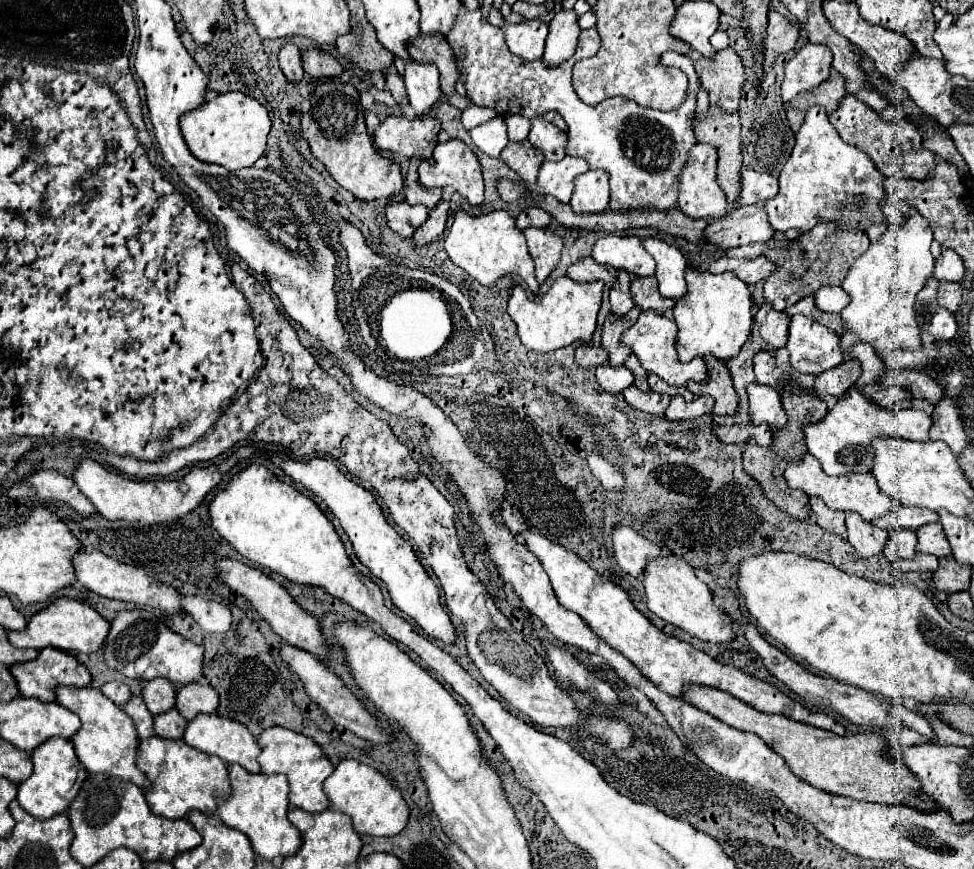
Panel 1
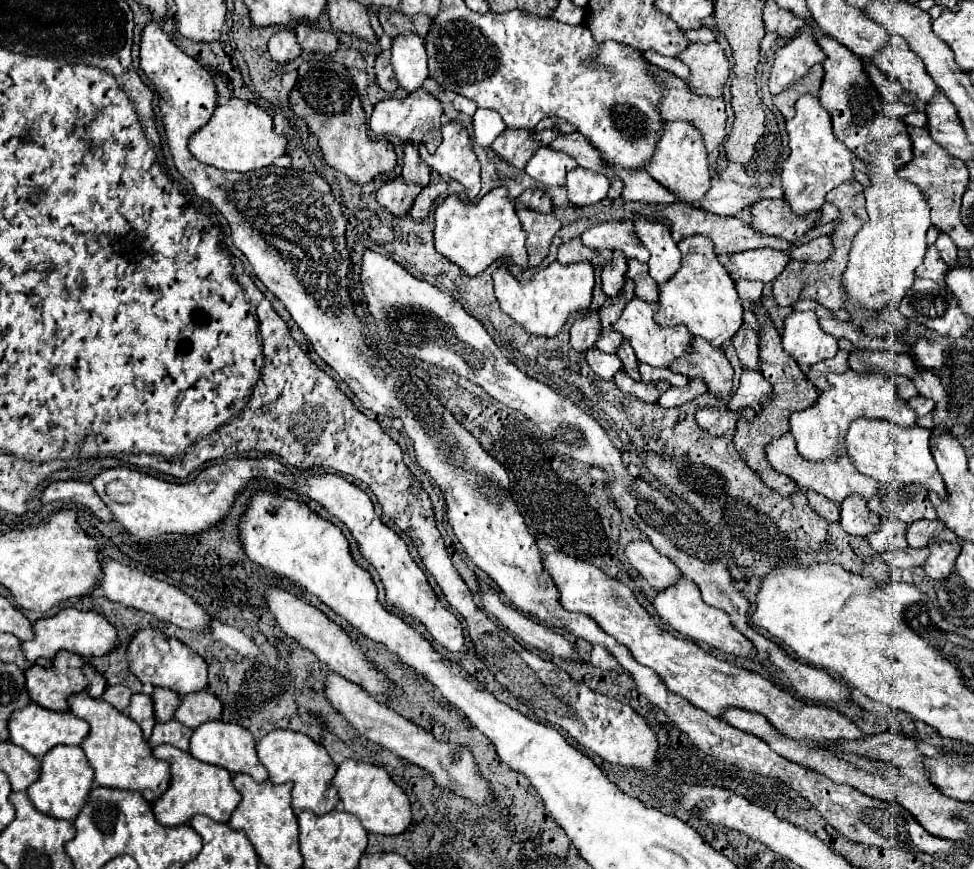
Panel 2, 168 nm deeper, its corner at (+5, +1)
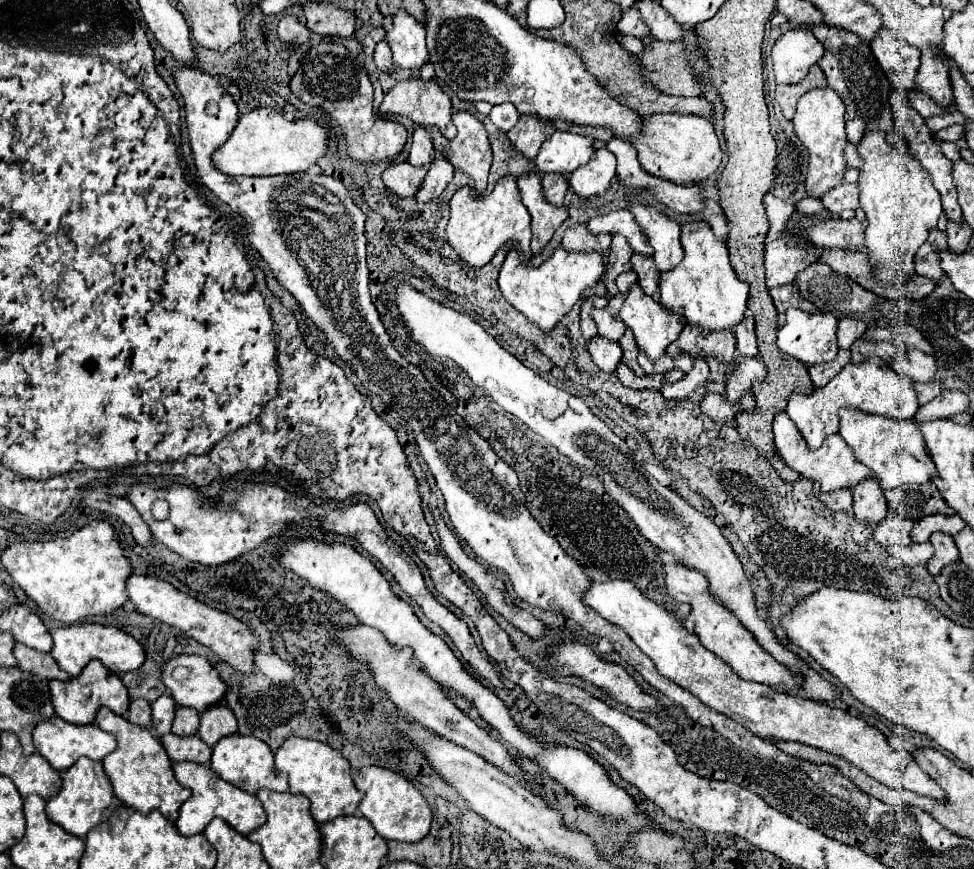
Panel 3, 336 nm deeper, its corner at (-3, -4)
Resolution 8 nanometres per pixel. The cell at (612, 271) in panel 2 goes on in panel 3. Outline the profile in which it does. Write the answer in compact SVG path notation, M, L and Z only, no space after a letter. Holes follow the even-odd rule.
M612 235L612 251L608 255L610 263L606 267L606 279L604 279L604 285L610 293L610 297L614 297L618 293L616 277L620 273L626 273L632 269L630 257L632 257L632 247L628 245L628 241L622 235Z

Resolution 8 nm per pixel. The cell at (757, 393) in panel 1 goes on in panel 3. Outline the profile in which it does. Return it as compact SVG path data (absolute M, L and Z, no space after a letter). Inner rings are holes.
M740 357L734 371L728 375L728 385L726 385L728 401L738 405L740 399L746 393L750 393L756 383L762 383L762 381L766 381L766 365L760 359Z

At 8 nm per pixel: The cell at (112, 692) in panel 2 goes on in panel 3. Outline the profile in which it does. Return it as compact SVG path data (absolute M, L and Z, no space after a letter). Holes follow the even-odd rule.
M132 699L126 711L126 719L140 727L150 727L150 703L146 699Z

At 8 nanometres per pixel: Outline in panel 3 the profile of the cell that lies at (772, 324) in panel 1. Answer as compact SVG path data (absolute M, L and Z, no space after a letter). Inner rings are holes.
M794 283L782 285L782 287L774 287L774 289L770 289L770 295L772 295L774 305L776 305L776 309L778 309L778 325L780 325L780 327L786 323L784 313L786 313L786 309L790 309L790 307L796 307L796 309L800 309L800 311L804 311L804 313L818 313L818 309L816 309L810 301L806 301L806 299L800 297L798 287L796 287Z

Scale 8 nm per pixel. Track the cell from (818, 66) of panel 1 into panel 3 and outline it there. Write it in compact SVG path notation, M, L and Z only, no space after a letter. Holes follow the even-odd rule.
M792 29L784 33L772 49L772 65L778 85L800 83L812 65L824 55L822 43L810 29Z

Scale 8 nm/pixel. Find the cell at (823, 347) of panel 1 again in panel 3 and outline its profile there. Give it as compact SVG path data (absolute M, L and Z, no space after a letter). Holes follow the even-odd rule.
M788 309L786 311L786 325L778 329L778 349L792 355L804 365L818 365L818 363L828 363L836 357L838 353L838 343L836 343L836 327L838 327L838 317L834 313L816 313L808 315L800 309Z

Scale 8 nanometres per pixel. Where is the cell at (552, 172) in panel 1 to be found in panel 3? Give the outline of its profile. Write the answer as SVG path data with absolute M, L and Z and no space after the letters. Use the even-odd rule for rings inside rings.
M556 131L540 149L540 163L536 157L536 169L542 175L546 173L560 173L568 177L572 171L588 163L594 155L592 149L594 139L572 135L564 131Z

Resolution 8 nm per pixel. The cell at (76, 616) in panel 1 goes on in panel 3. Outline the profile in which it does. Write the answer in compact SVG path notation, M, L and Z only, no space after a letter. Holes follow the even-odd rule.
M78 623L78 625L54 629L50 631L50 635L54 639L54 647L50 651L52 659L58 663L62 671L66 671L72 677L76 677L90 659L100 659L102 665L114 673L132 671L144 663L142 645L132 635L120 631L118 627L106 627L98 623Z

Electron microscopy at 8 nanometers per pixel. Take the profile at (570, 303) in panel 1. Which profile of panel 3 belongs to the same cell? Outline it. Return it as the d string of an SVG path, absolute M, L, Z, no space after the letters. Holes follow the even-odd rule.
M562 247L554 251L554 255L544 261L540 267L524 267L520 263L520 255L512 249L500 269L498 285L504 295L504 299L518 309L528 321L538 325L542 331L550 333L564 315L578 303L586 289L596 287L598 279L604 273L604 263L600 253L588 253L588 255L568 255Z

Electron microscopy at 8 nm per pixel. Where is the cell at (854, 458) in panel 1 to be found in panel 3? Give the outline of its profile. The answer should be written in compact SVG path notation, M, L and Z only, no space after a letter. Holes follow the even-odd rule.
M868 359L868 363L860 365L846 365L826 387L816 389L812 395L798 395L792 393L788 399L786 413L800 429L804 441L810 449L818 449L824 439L838 433L840 429L840 409L858 409L872 415L892 417L892 419L912 419L918 411L916 393L912 389L912 379L906 375L900 375L896 369L892 369L890 363L882 359Z

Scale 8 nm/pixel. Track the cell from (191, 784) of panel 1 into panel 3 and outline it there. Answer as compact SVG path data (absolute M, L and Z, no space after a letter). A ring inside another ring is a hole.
M180 761L180 763L174 763L172 767L174 767L174 775L176 775L178 783L192 791L192 797L186 799L178 811L176 829L182 835L188 837L188 835L202 833L214 817L224 819L232 829L236 829L242 835L248 835L250 831L254 831L256 827L260 827L264 823L266 813L264 813L262 803L254 795L220 779L220 775L216 775L210 767L200 765L200 763L192 763L192 761Z

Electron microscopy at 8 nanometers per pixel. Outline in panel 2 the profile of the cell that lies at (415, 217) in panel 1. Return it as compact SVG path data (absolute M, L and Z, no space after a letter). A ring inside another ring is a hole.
M396 178L396 180L384 182L378 188L376 198L394 216L404 216L404 214L408 214L412 202L420 194L420 190L422 190L420 186L412 186L412 182L404 182L402 178Z

